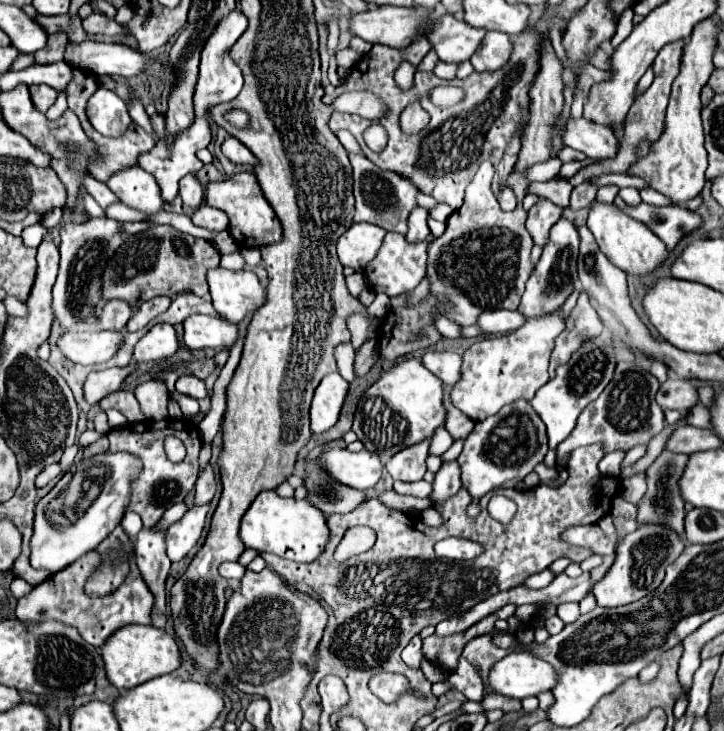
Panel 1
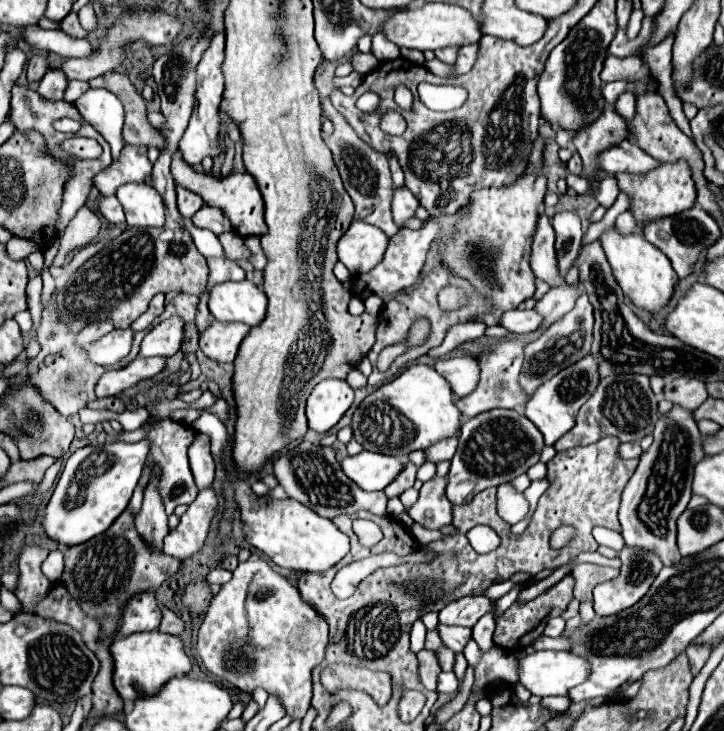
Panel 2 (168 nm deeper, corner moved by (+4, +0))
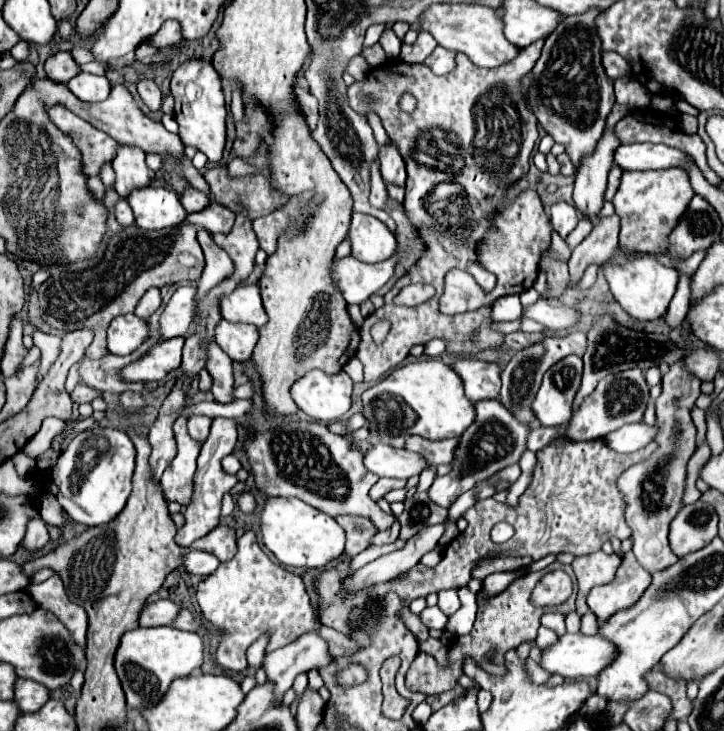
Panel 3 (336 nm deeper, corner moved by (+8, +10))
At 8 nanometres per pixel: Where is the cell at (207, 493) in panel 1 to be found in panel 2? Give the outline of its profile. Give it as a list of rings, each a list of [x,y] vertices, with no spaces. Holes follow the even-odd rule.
[[[196,434],[194,444],[188,450],[188,456],[198,490],[208,488],[214,480],[214,458],[210,454],[210,438],[206,434]]]

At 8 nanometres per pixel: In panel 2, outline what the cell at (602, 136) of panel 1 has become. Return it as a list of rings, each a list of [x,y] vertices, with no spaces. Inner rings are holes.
[[[622,140],[620,144],[610,146],[598,154],[598,166],[610,174],[618,174],[618,172],[642,174],[658,166],[658,160],[650,158],[636,144]]]

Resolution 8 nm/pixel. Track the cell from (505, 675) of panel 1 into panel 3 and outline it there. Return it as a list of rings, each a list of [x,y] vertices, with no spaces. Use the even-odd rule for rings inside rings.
[[[564,634],[558,642],[542,652],[542,668],[550,674],[560,674],[564,678],[594,678],[598,676],[610,662],[616,658],[616,646],[606,642],[600,636],[586,636],[586,634]]]

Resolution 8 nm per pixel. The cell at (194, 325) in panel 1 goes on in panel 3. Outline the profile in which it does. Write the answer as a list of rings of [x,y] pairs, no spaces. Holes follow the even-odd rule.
[[[222,320],[216,326],[216,344],[236,362],[246,362],[258,342],[258,328],[252,324],[232,324]]]

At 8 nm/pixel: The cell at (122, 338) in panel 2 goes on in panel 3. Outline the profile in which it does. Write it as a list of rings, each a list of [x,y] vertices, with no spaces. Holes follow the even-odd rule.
[[[136,314],[118,316],[110,322],[108,328],[108,350],[116,356],[128,356],[140,348],[150,336],[148,320],[138,318]]]

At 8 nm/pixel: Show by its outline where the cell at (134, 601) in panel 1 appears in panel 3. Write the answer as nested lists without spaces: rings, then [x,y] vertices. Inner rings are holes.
[[[158,600],[154,604],[144,606],[140,614],[140,626],[172,626],[178,612],[180,606],[172,600]]]

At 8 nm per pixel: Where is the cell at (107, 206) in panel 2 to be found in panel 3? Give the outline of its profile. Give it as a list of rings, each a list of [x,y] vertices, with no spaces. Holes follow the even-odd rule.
[[[120,200],[120,202],[116,202],[116,212],[114,212],[114,216],[116,216],[118,224],[120,224],[120,226],[124,226],[124,228],[134,224],[134,214],[132,214],[132,210],[130,210],[130,204],[128,204],[126,200]]]

